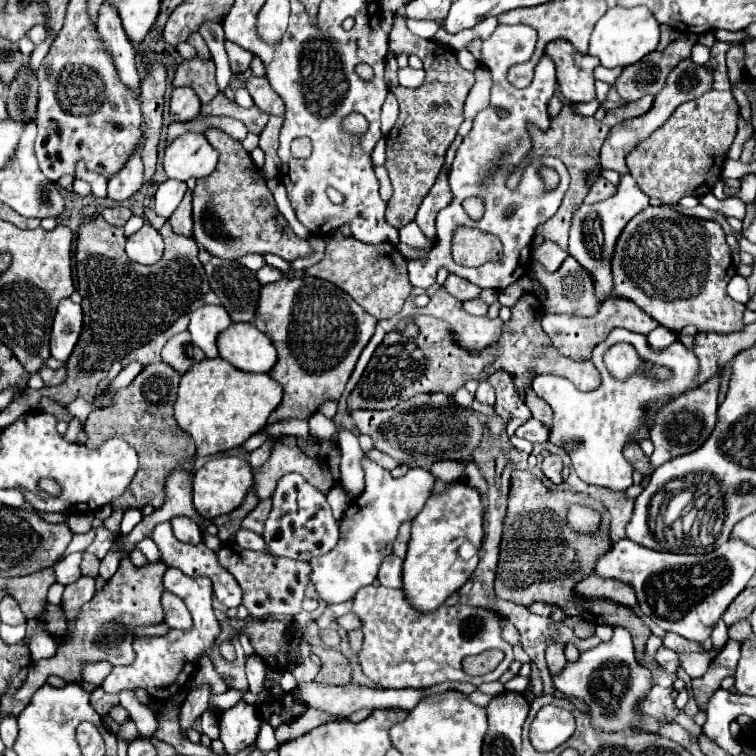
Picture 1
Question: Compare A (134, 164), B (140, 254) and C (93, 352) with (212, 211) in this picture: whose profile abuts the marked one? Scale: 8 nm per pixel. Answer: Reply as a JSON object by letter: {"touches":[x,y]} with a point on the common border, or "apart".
{"A":"apart","B":"apart","C":{"touches":[196,242]}}

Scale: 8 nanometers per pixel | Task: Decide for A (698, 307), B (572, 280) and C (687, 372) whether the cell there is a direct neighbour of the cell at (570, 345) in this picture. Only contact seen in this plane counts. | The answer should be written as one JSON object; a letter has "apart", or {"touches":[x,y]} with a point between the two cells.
{"A":{"touches":[638,307]},"B":{"touches":[574,315]},"C":{"touches":[609,333]}}

